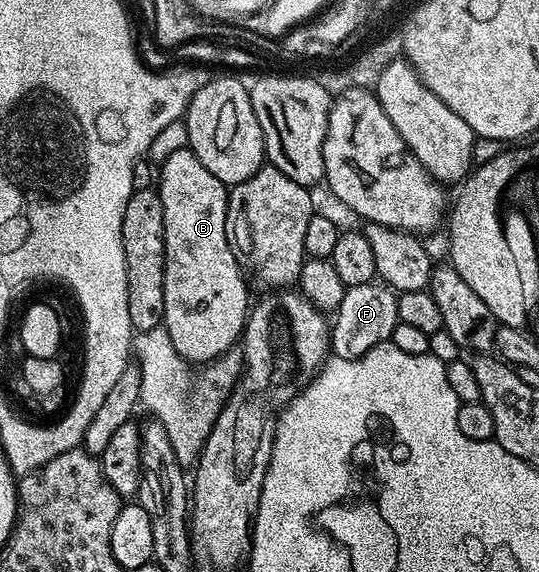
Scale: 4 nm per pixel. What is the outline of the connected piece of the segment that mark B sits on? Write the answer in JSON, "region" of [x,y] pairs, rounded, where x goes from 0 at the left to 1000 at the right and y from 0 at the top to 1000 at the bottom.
{"region":[[[349,260],[321,264],[295,292],[295,339],[302,351],[302,414],[306,416],[306,483],[302,484],[304,570],[323,598],[323,610],[353,638],[382,638],[434,612],[432,598],[449,591],[466,542],[458,483],[436,456],[421,421],[419,322],[399,309]]]}

